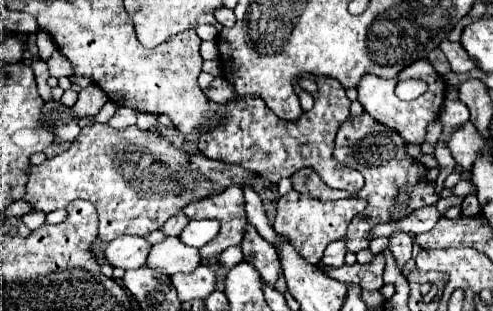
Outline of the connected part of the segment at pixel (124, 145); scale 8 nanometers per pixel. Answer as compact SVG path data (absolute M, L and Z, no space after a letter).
M91 124L81 128L81 134L63 154L45 160L41 166L29 166L29 182L25 200L33 206L33 210L41 210L45 214L55 208L67 206L75 198L89 200L99 212L99 238L111 242L121 234L145 236L153 230L159 230L161 224L177 214L183 206L193 200L211 196L221 192L223 186L213 186L203 176L197 176L187 168L187 154L175 148L165 136L157 136L153 132L143 132L137 126L115 130L109 124Z

